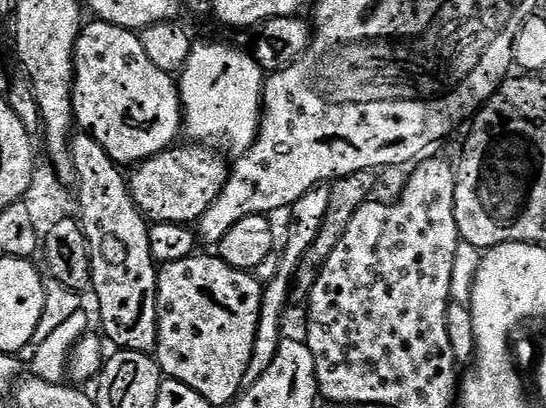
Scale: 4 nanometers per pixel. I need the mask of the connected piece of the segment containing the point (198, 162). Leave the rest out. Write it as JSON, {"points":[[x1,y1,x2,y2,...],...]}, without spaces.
{"points":[[186,144,183,150,178,149,165,150,129,171,130,196,142,217,151,223,197,223,218,199,226,183,228,162,226,166,227,159,217,149,205,144]]}

